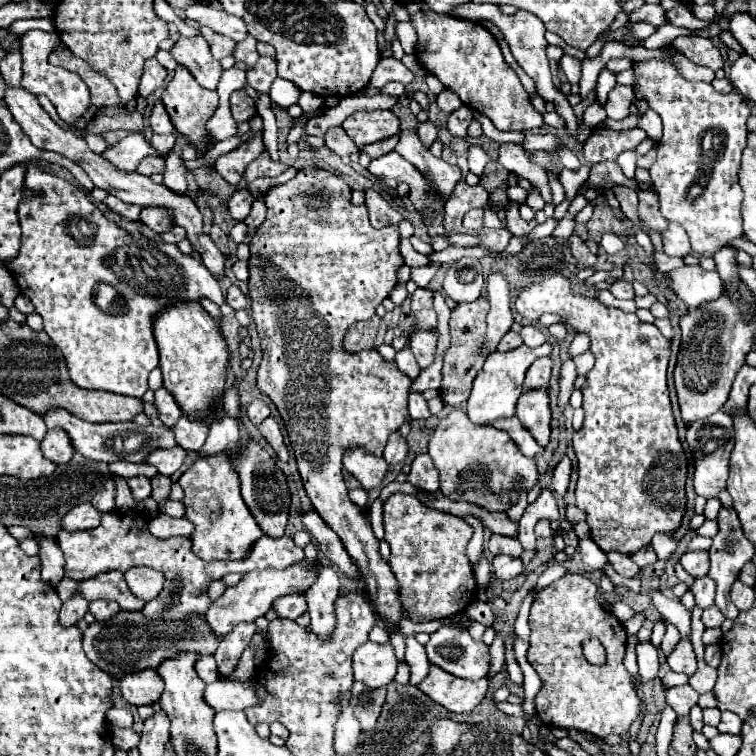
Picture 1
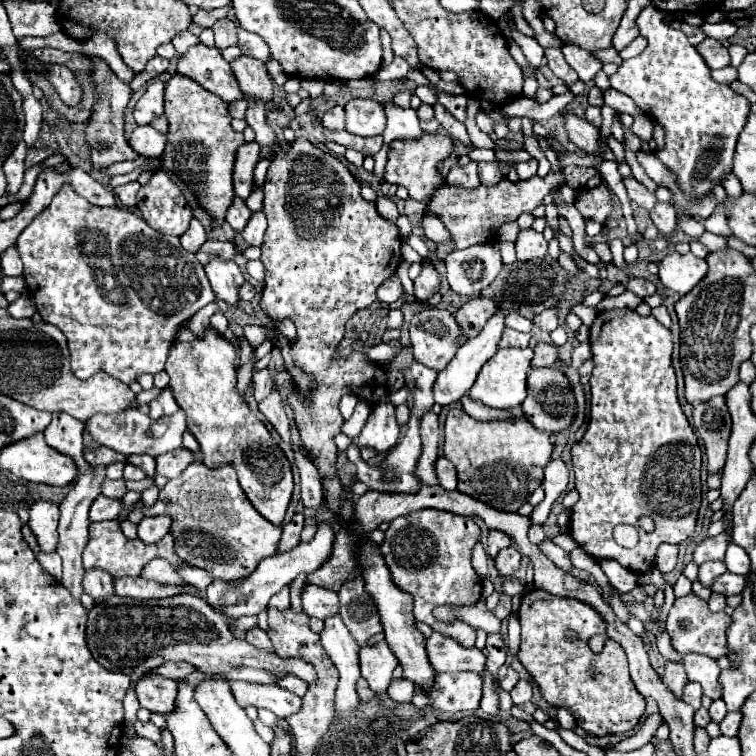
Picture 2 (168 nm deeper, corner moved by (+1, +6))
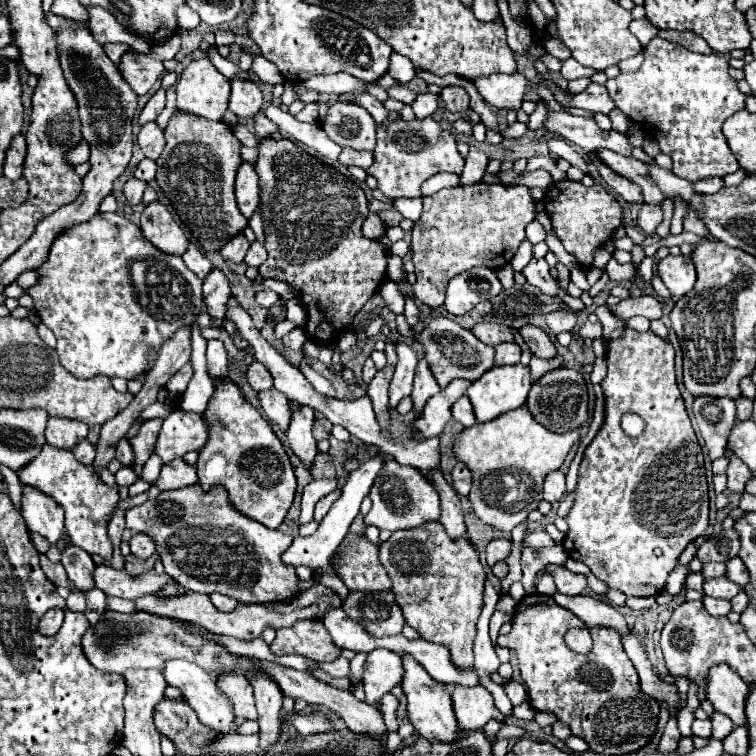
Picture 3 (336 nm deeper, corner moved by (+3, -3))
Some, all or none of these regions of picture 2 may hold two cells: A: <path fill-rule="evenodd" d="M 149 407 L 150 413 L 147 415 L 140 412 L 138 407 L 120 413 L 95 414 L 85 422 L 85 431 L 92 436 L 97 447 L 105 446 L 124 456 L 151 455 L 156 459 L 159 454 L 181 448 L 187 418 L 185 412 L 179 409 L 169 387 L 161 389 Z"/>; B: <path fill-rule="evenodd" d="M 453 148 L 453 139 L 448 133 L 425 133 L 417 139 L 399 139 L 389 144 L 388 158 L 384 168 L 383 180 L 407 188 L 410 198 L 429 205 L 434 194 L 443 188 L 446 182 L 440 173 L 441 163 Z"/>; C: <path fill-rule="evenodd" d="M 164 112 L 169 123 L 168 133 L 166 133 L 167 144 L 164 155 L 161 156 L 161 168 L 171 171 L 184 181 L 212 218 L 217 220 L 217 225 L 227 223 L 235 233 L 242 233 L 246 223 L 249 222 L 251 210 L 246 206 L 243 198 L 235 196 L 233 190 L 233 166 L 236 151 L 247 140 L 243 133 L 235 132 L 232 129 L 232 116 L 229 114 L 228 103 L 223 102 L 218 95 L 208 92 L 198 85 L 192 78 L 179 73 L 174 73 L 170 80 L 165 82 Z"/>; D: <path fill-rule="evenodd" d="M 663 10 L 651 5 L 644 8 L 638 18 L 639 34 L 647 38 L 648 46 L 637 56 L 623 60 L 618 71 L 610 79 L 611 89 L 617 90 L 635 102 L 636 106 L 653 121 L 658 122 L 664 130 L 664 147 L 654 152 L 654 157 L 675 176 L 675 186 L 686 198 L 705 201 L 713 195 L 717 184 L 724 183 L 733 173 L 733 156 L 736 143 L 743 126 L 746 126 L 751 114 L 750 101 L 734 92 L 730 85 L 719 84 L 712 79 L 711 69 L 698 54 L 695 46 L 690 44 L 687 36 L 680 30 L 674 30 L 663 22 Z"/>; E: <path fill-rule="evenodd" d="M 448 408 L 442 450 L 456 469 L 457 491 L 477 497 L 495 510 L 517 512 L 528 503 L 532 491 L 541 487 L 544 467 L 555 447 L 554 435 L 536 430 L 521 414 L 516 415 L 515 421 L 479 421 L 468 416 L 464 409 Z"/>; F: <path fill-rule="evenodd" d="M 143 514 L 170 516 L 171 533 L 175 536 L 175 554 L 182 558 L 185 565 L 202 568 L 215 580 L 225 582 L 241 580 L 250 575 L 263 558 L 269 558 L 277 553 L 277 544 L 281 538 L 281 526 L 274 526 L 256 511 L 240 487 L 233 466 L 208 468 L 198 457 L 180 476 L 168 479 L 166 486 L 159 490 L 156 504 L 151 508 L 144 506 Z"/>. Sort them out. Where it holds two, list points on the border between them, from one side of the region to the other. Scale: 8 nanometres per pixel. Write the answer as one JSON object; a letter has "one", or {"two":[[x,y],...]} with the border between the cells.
{"A":{"two":[[179,409],[169,415],[162,415],[156,419],[146,415]]},"B":"one","C":{"two":[[235,196],[225,212],[225,222]]},"D":"one","E":"one","F":"one"}

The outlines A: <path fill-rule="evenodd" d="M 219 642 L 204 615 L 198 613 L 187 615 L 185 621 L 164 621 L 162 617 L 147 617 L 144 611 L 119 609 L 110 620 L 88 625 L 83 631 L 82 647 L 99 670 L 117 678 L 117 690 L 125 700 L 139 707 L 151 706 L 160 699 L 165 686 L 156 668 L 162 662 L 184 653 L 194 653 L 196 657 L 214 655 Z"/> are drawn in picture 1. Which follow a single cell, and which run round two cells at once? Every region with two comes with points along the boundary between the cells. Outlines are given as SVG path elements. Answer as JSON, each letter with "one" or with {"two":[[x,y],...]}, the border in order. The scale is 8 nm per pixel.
{"A":{"two":[[155,669],[148,668],[132,671],[117,678]]}}

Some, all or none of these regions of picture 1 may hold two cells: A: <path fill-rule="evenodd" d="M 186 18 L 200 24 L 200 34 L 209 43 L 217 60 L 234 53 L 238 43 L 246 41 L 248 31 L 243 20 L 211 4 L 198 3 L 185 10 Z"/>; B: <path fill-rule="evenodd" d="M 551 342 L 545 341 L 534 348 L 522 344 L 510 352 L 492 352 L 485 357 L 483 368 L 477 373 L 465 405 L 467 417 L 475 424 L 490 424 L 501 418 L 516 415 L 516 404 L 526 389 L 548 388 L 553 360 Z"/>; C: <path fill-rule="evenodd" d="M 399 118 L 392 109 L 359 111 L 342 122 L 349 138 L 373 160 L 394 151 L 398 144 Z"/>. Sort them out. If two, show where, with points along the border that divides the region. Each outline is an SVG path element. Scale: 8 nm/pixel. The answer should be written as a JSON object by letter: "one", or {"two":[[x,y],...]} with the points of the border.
{"A":{"two":[[200,26],[206,25],[218,33],[232,38],[237,43]]},"B":{"two":[[548,356],[539,357],[526,370],[523,381],[525,389]]},"C":{"two":[[397,135],[391,135],[359,147]]}}

